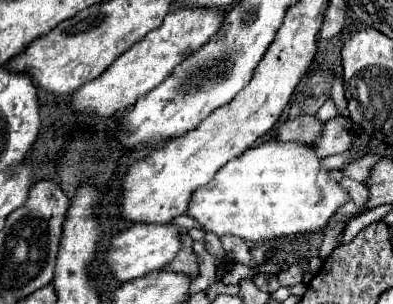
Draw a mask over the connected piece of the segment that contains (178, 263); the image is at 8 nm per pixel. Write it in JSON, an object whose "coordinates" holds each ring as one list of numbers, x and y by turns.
{"coordinates":[[183,235,181,241,183,241,181,251,177,253,177,257,175,257,165,269,177,271,177,273,187,273,187,275,191,275,191,277,197,277,197,273,199,273,199,269,197,269,197,257,195,257,193,251,191,251,193,241,191,241,189,235]]}

